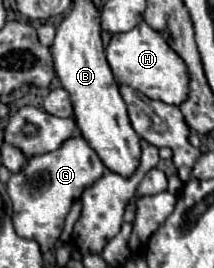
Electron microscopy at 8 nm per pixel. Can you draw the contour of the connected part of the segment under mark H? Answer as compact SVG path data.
M144 21L126 33L112 35L106 47L106 59L118 85L128 85L148 99L158 99L170 105L178 105L178 101L186 97L186 69L182 69L182 61L174 57L166 39L160 33L154 33Z

